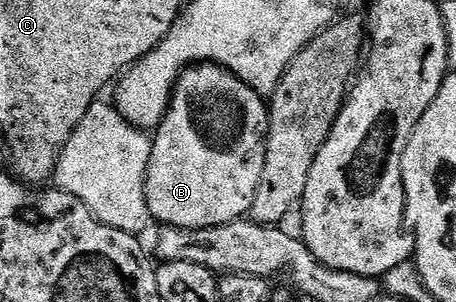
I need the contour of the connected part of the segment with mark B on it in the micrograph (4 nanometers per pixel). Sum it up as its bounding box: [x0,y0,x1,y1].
[147,63,269,231]

